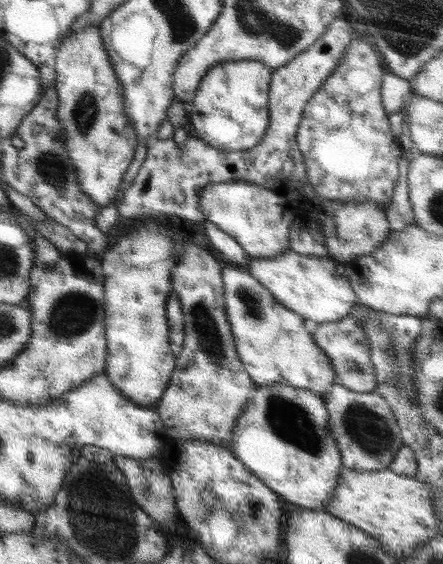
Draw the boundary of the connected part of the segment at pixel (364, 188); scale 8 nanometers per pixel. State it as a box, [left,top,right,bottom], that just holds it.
[296,37,402,208]

